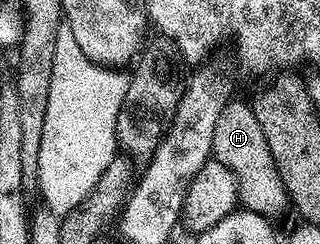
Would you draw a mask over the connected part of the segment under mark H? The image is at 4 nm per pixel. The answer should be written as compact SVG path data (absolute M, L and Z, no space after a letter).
M234 98L229 101L227 106L223 106L223 114L219 114L219 122L215 122L213 153L214 159L226 165L233 173L238 201L246 211L254 212L266 218L281 216L285 211L290 211L289 195L283 186L283 178L275 166L275 158L271 154L271 146L267 142L267 134L263 134L262 124L253 113L252 107L248 103L244 104L240 98Z

